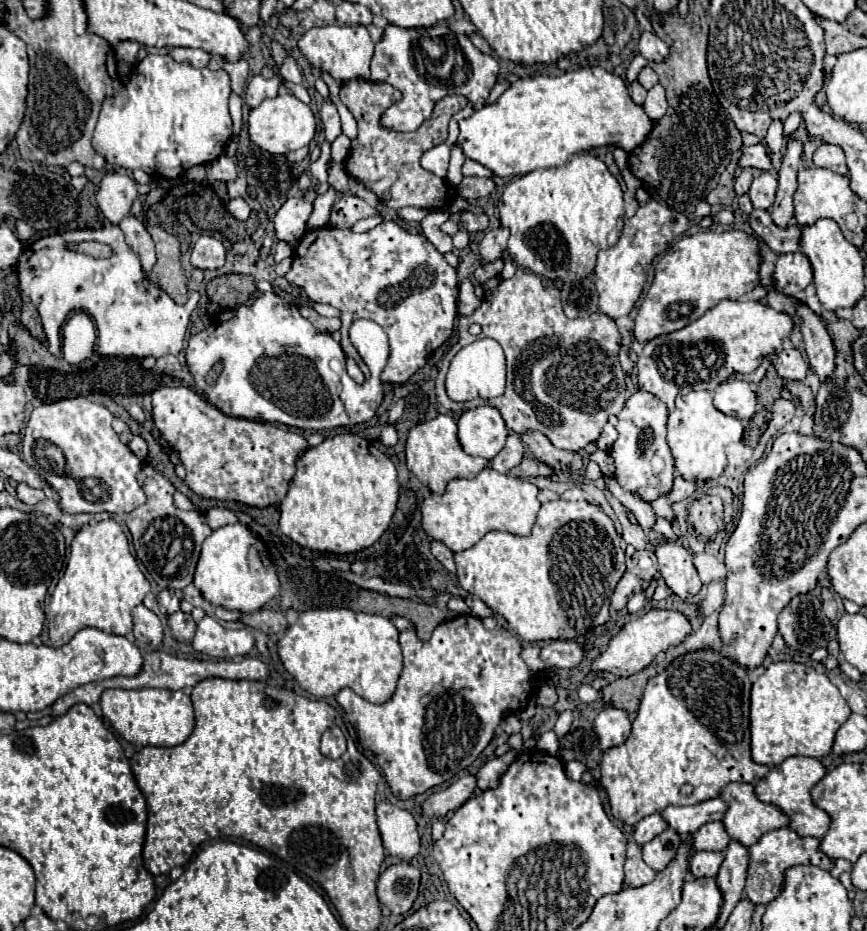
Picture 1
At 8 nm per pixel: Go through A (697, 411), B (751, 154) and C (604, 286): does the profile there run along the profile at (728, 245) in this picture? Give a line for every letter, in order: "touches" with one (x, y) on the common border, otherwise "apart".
A: apart
B: apart
C: touches (672, 242)

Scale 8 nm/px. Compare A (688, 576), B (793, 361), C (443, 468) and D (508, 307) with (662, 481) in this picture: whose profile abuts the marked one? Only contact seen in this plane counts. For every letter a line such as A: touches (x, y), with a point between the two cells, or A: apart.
A: apart
B: apart
C: apart
D: touches (623, 406)

